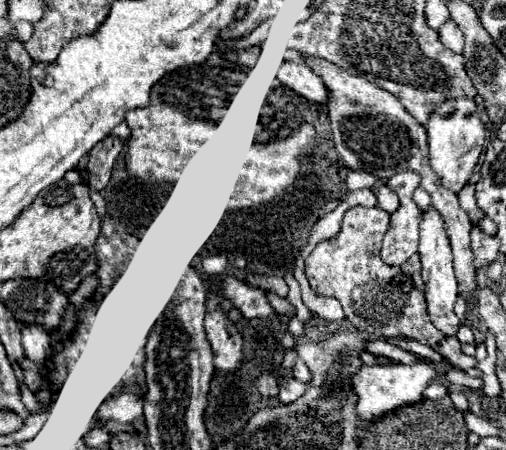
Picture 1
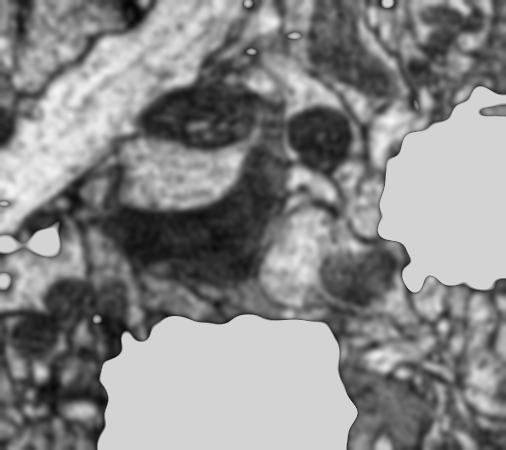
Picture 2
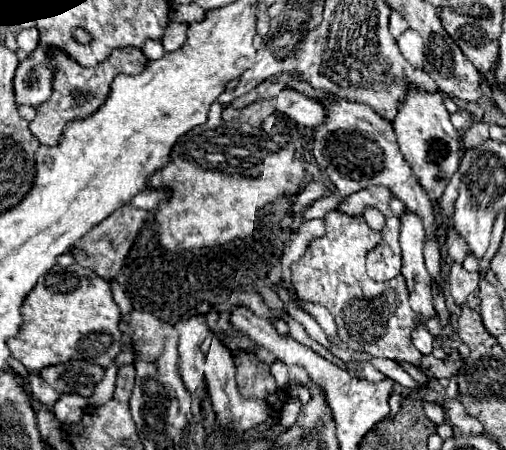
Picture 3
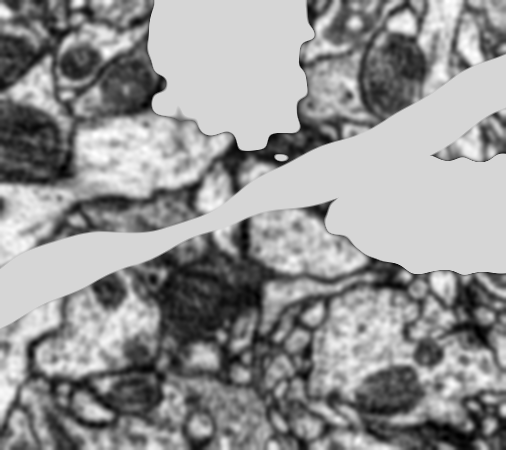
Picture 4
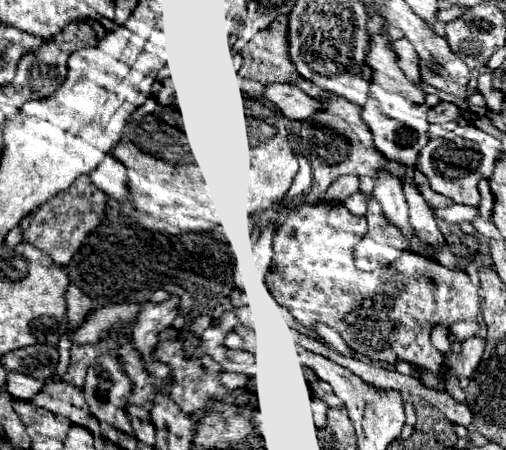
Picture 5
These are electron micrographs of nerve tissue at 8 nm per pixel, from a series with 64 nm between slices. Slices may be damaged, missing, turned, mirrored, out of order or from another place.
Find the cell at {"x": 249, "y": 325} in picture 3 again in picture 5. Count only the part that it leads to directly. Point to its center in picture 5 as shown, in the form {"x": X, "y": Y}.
{"x": 377, "y": 417}

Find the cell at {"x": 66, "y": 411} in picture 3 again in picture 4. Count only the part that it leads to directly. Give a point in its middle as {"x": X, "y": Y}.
{"x": 90, "y": 409}

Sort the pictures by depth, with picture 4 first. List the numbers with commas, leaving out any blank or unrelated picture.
4, 5, 3, 1, 2

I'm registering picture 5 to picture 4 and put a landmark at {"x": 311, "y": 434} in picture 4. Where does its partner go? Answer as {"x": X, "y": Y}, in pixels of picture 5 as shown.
{"x": 321, "y": 373}

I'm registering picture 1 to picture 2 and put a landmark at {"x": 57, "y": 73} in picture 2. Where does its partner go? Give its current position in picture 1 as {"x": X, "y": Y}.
{"x": 74, "y": 39}

